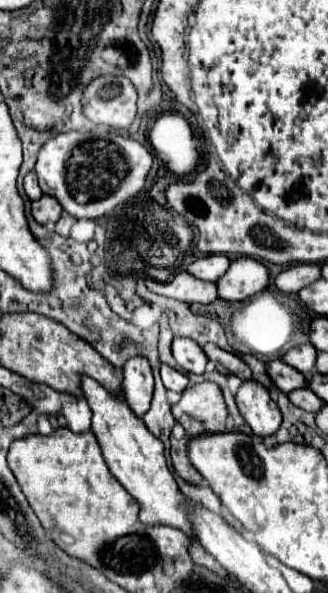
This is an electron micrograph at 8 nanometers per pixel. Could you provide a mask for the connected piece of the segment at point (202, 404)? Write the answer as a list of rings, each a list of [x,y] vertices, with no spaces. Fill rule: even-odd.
[[[204,381],[204,383],[188,387],[182,393],[182,399],[172,407],[172,413],[174,413],[176,421],[184,423],[186,431],[188,431],[186,415],[200,421],[202,429],[206,429],[206,431],[216,433],[216,431],[226,429],[228,407],[224,403],[224,395],[222,395],[220,387],[212,381]]]

